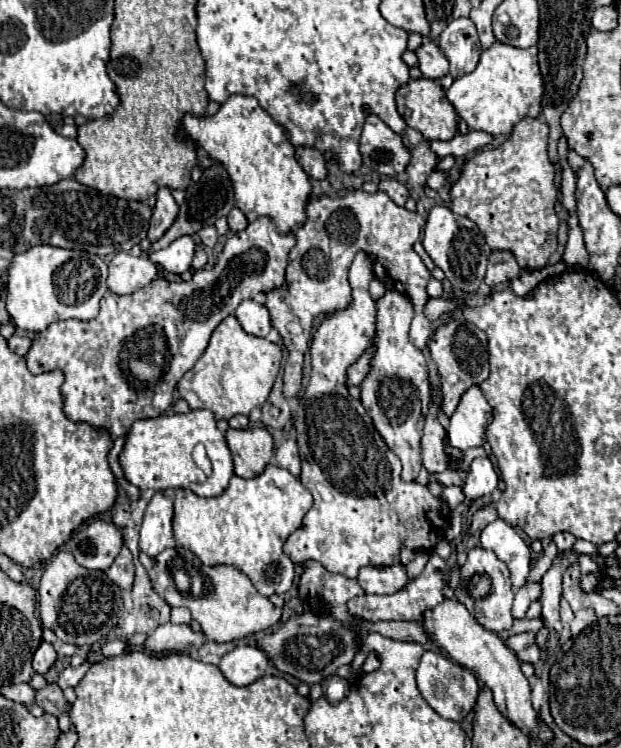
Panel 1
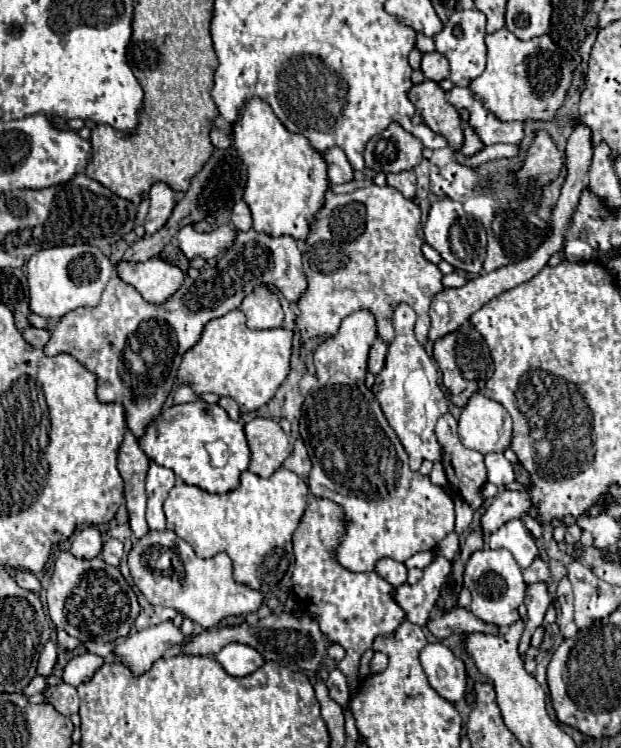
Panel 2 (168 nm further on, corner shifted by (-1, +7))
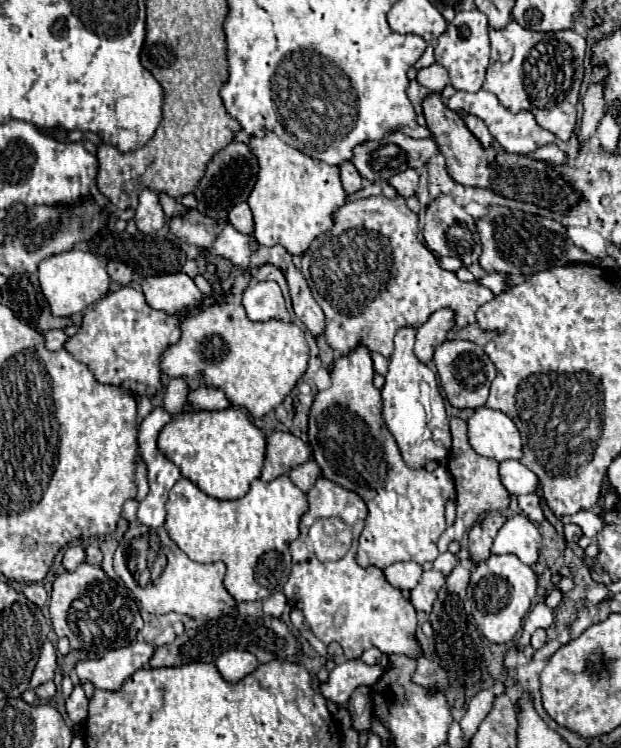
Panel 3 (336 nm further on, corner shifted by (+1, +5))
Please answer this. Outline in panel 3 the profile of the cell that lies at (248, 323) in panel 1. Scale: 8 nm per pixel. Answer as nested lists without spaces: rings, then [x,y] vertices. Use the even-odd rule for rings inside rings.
[[[264,281],[264,283],[250,285],[244,291],[242,305],[250,321],[270,321],[270,319],[288,321],[290,319],[282,291],[276,281]]]

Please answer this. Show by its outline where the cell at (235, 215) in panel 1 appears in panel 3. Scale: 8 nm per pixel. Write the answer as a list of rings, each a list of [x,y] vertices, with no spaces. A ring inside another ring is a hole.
[[[238,203],[230,215],[228,215],[228,221],[234,229],[238,229],[240,233],[246,233],[246,235],[252,235],[254,231],[254,221],[252,221],[252,211],[248,207],[248,203]]]

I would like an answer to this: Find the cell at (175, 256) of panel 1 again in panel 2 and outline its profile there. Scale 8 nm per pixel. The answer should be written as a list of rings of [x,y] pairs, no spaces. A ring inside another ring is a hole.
[[[190,225],[182,227],[176,235],[178,247],[188,259],[202,257],[202,259],[214,259],[216,255],[228,251],[236,241],[236,229],[230,225],[220,225],[218,229],[210,233],[198,233]]]

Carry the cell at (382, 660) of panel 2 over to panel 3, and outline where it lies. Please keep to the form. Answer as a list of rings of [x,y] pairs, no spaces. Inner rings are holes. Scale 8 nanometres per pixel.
[[[344,661],[342,665],[336,665],[330,673],[330,679],[326,685],[320,685],[320,693],[334,701],[334,703],[348,703],[350,693],[360,685],[374,685],[382,675],[382,665],[366,665],[364,661]]]

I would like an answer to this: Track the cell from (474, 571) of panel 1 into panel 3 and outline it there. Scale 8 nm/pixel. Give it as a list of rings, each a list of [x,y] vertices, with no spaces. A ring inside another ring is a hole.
[[[490,555],[472,571],[468,589],[472,589],[474,619],[484,637],[494,643],[506,643],[516,637],[522,617],[532,607],[538,583],[534,569],[524,565],[516,555]]]

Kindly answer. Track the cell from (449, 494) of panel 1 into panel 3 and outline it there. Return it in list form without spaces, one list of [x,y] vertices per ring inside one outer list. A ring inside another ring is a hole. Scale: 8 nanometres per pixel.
[[[358,345],[348,355],[336,357],[330,377],[332,385],[324,391],[318,391],[310,407],[308,447],[312,451],[312,459],[318,463],[322,471],[322,477],[330,479],[332,483],[348,491],[354,491],[356,495],[362,497],[362,501],[368,507],[366,523],[358,539],[356,551],[358,565],[360,567],[374,565],[378,569],[384,569],[396,561],[416,561],[418,565],[422,565],[424,561],[434,561],[438,557],[436,541],[446,531],[444,505],[450,497],[454,497],[454,483],[448,469],[440,465],[436,471],[428,473],[424,469],[406,467],[400,449],[382,419],[382,399],[380,391],[372,385],[374,369],[366,345]]]

